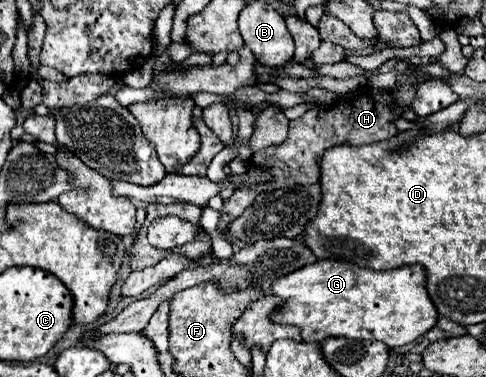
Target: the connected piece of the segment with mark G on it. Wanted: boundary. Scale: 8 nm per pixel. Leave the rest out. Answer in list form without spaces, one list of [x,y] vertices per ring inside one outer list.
[[[318,260],[278,278],[272,292],[284,298],[284,308],[276,312],[274,320],[278,324],[300,326],[304,342],[344,336],[354,340],[380,340],[388,348],[398,348],[424,336],[438,320],[436,306],[426,290],[426,272],[420,264],[376,272],[352,262]]]

